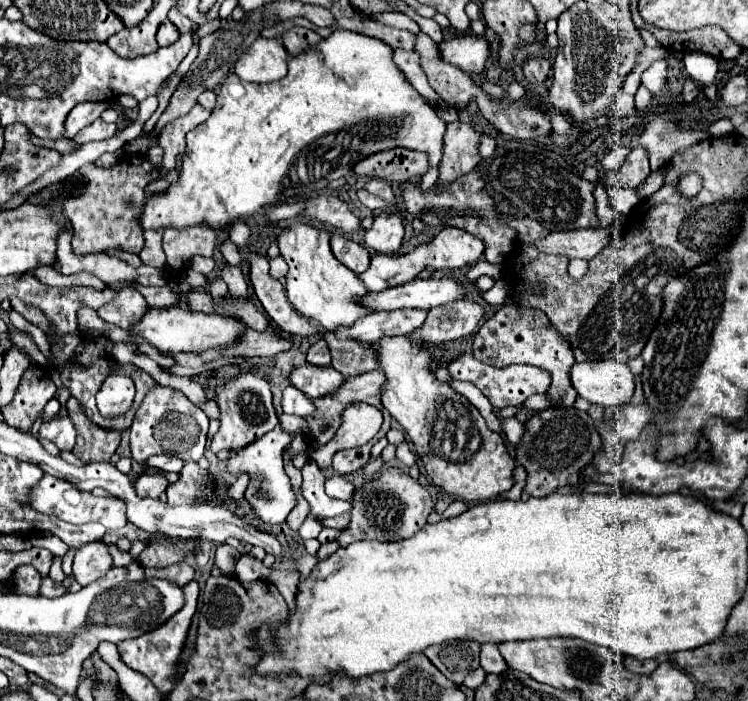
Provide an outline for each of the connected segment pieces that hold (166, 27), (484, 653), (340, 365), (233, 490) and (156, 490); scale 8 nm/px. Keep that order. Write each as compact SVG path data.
M169 19L163 21L163 25L159 25L159 31L157 31L157 43L165 47L175 43L177 39L179 39L179 29Z
M491 643L481 645L481 667L487 673L503 673L503 671L507 671L507 663L499 655L497 645L491 645Z
M331 333L325 335L325 341L331 349L331 367L341 371L347 377L363 375L369 371L379 369L375 363L375 347L371 345L359 345L355 341L339 341L333 339Z
M241 475L241 483L233 483L231 487L229 487L229 497L231 499L235 499L235 501L239 501L241 497L243 497L243 491L247 489L247 483L249 483L251 479L247 477L247 475Z
M141 475L137 481L135 481L135 491L137 495L143 495L143 497L151 497L151 499L157 499L165 489L167 489L167 481L165 477L161 475Z

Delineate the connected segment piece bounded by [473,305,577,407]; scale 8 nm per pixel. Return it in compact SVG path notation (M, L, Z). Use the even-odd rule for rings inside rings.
M503 305L493 317L483 323L479 333L475 335L473 355L493 367L507 367L513 363L543 367L551 373L551 387L545 395L553 403L553 407L573 407L577 399L577 393L573 391L569 381L569 369L575 363L573 351L563 335L559 335L559 331L555 331L555 327L531 307Z

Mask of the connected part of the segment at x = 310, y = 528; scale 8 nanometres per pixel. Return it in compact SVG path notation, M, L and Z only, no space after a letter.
M307 517L299 528L299 535L303 540L317 538L323 527L315 518Z

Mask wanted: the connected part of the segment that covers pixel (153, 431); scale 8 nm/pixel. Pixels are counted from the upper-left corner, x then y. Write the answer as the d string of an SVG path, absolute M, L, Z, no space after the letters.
M155 387L147 393L145 401L135 413L135 421L131 425L131 457L137 463L145 463L149 455L163 451L177 455L183 461L199 461L207 449L207 429L209 417L181 391L171 387Z

